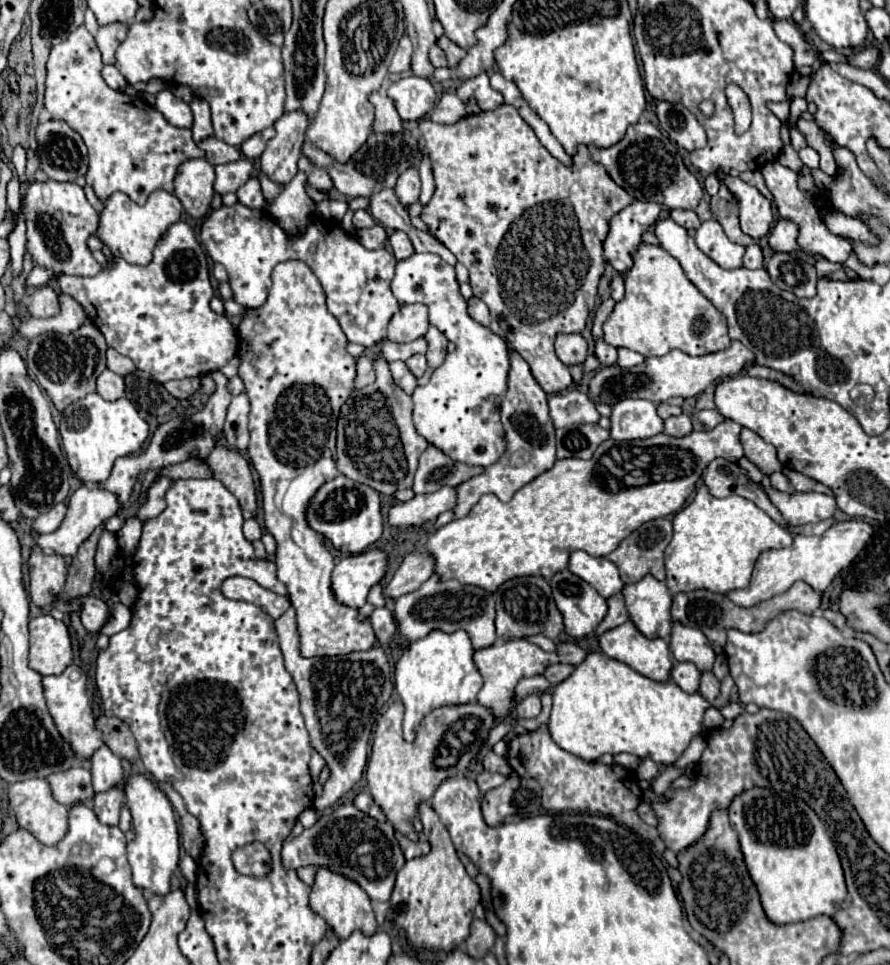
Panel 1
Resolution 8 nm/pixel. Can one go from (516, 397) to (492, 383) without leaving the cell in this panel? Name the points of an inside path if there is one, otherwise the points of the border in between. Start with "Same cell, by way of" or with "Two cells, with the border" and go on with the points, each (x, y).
Two cells, with the border (485, 467), (497, 463), (507, 449), (507, 437), (501, 422), (499, 408), (501, 400), (504, 400), (507, 388), (510, 370), (510, 351)

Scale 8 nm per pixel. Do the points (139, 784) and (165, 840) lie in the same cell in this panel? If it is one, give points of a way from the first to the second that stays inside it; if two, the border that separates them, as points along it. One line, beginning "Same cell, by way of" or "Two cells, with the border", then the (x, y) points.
Same cell, by way of (150, 806)

